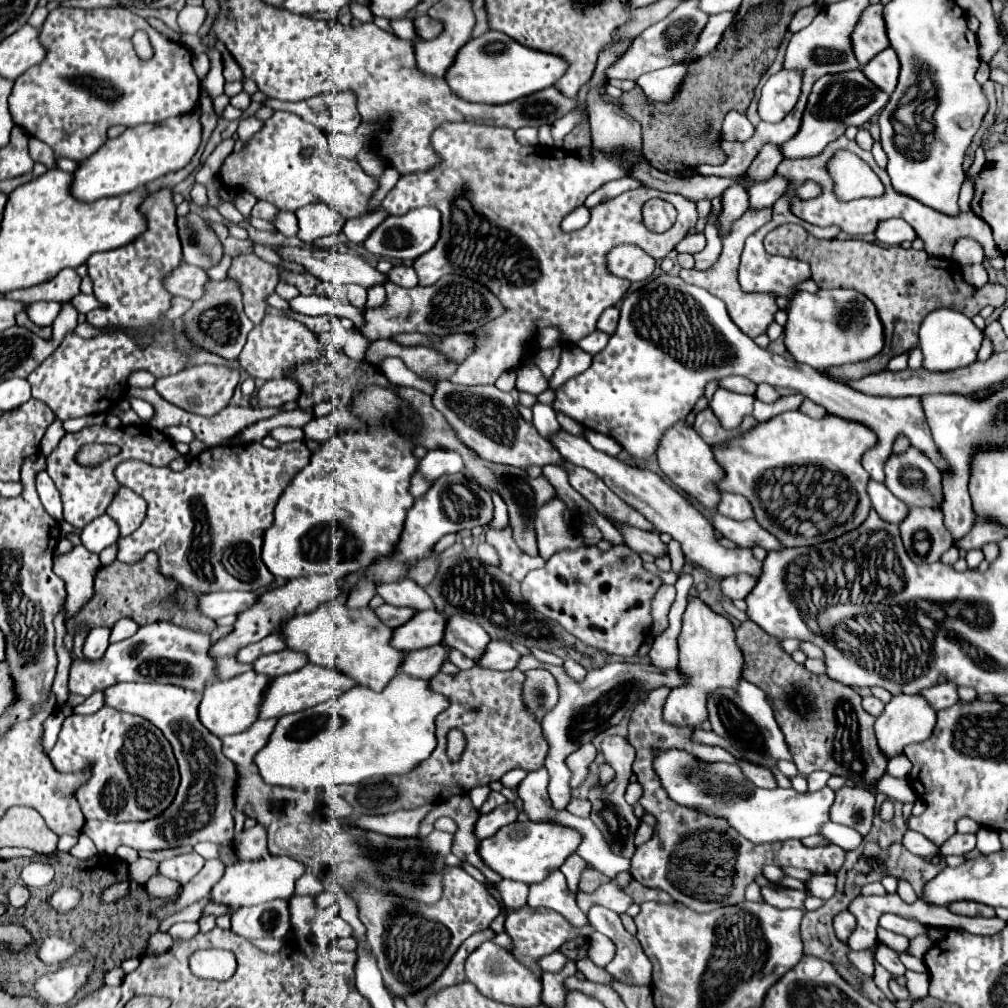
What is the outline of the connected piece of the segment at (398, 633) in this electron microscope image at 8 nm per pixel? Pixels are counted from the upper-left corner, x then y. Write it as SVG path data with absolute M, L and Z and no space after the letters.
M438 609L418 611L408 623L394 629L392 645L402 651L416 651L430 645L436 645L444 639L448 617Z

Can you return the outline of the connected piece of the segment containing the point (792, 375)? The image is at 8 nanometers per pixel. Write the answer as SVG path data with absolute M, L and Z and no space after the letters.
M662 273L642 289L626 295L620 307L618 329L610 337L606 349L594 355L592 365L584 373L568 379L556 389L552 409L570 419L582 417L576 419L580 425L614 437L628 453L646 459L656 453L662 433L694 409L696 401L704 395L706 383L730 375L742 375L750 381L770 379L754 383L796 389L804 397L826 407L828 413L868 425L878 441L864 453L862 465L874 481L882 483L885 480L884 465L892 455L892 445L898 435L908 437L940 471L948 471L948 461L940 457L940 451L932 441L920 397L870 397L820 377L820 373L808 365L760 349L732 323L724 301L668 273Z

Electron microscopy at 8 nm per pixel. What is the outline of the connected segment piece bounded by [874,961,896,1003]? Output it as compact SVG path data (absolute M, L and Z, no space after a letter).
M876 961L876 973L874 973L874 983L876 983L876 987L892 1001L892 1003L896 1003L896 997L890 993L890 989L888 989L888 981L892 979L892 975L882 967L882 965L878 965L878 961Z

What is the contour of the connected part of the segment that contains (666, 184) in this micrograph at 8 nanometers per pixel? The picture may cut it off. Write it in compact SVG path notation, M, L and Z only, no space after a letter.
M638 161L630 169L632 177L642 181L644 185L658 189L658 191L670 191L680 193L692 201L700 199L714 199L720 197L730 185L738 183L732 179L722 177L702 177L702 175L672 175L672 173L658 173L654 167L650 167L648 161Z

